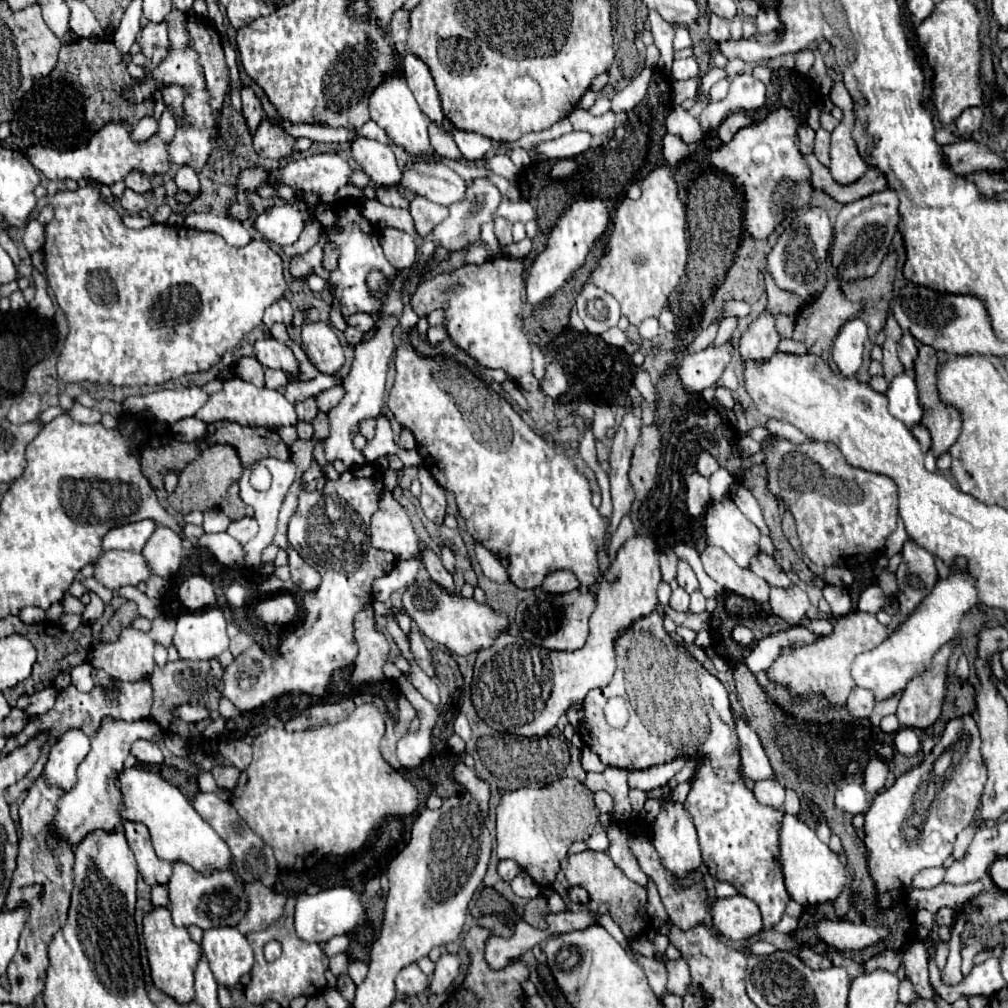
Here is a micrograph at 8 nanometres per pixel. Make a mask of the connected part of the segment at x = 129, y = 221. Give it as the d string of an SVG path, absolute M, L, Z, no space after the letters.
M129 215L129 217L123 217L123 221L131 229L143 229L143 227L147 227L147 225L153 223L153 219L147 217L147 215Z

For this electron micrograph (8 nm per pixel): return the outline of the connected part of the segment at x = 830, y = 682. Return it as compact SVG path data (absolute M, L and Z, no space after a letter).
M855 611L835 619L833 635L821 637L817 643L807 647L783 651L783 655L767 669L767 677L775 683L787 685L793 697L803 697L807 693L823 693L831 703L843 705L847 701L847 695L855 687L855 681L849 675L853 659L859 653L877 647L885 639L887 639L887 627L883 627L875 615Z

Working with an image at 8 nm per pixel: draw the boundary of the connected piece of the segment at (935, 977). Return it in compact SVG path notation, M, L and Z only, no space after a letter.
M989 957L981 963L975 963L971 973L965 975L961 979L961 983L957 983L957 985L943 983L941 972L935 958L933 958L929 961L929 977L932 986L937 989L937 993L949 1003L953 1003L959 997L973 997L973 995L991 997L1005 985L1005 979L1001 975L1001 965L999 965L997 957Z

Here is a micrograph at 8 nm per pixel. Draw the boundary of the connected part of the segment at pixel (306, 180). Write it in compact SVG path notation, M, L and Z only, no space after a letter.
M319 153L319 155L289 161L287 165L277 167L277 169L263 169L263 167L257 167L257 165L247 167L247 169L239 171L235 187L243 195L249 195L249 193L255 193L257 189L261 189L265 185L271 185L271 187L287 185L287 187L297 187L297 189L303 189L303 191L313 191L313 193L317 193L321 197L321 201L325 205L329 205L329 203L335 201L337 189L349 183L349 175L351 175L351 167L343 157L339 157L335 153Z

